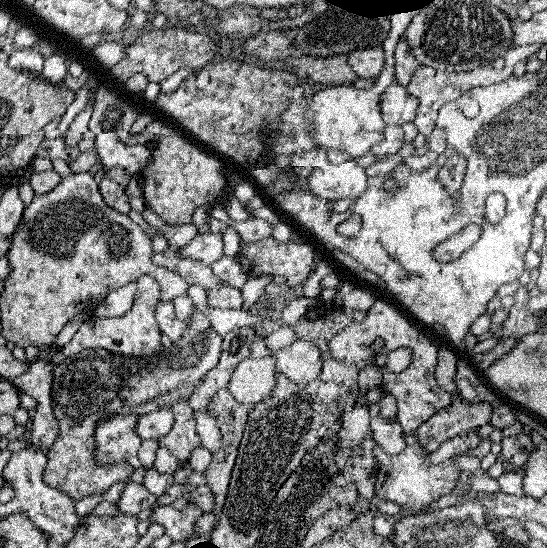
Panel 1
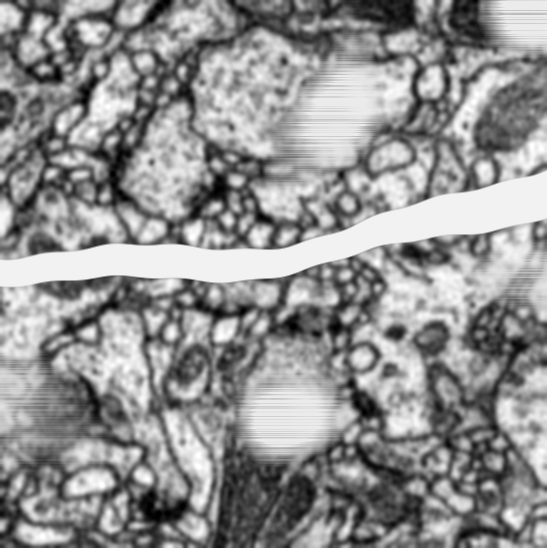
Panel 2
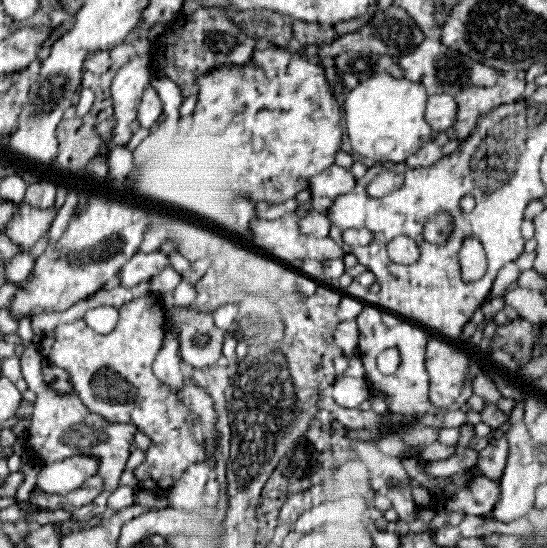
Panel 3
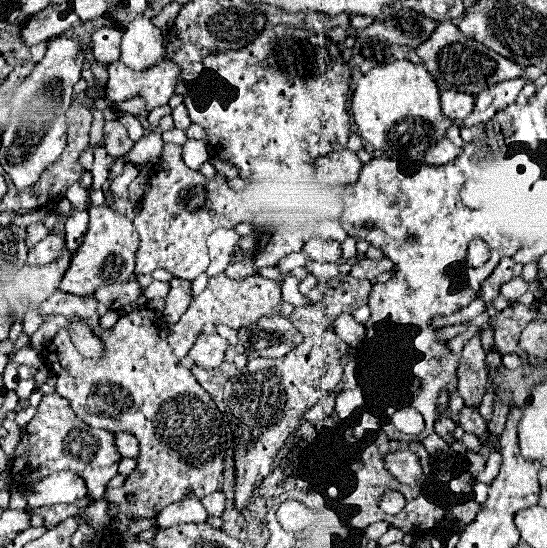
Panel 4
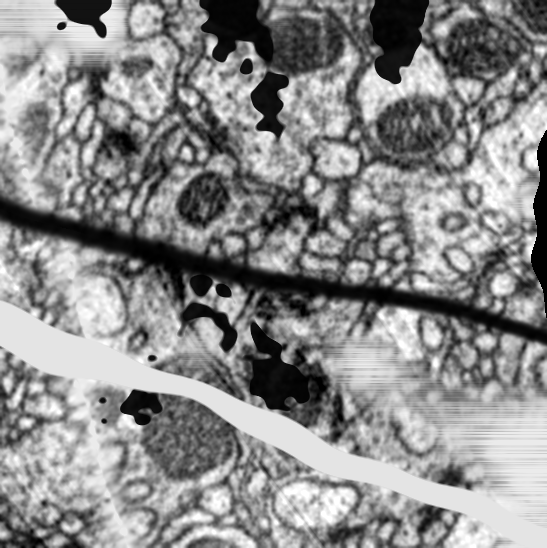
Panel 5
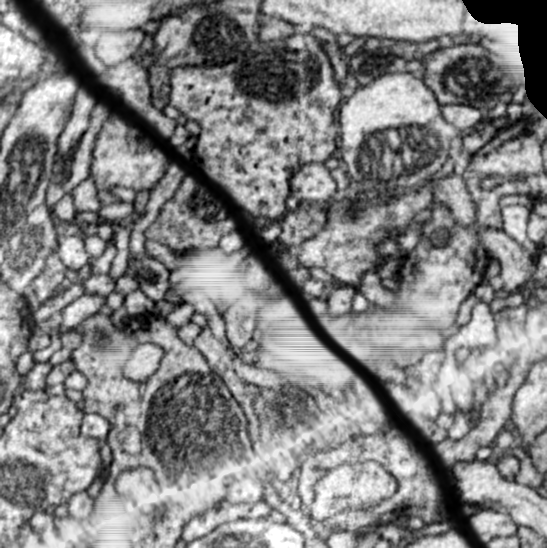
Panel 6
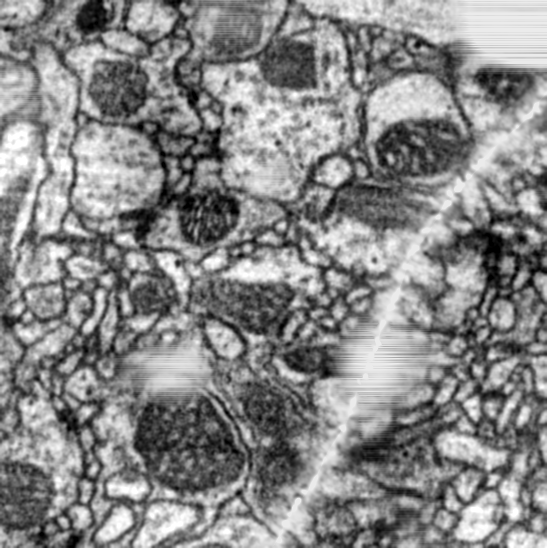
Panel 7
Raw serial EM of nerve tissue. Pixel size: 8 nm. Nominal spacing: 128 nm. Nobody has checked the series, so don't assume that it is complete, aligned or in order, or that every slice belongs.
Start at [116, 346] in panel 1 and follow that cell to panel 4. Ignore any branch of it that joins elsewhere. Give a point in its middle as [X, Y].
[138, 387]

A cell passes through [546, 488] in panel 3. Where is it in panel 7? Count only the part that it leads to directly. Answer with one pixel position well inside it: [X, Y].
[483, 517]

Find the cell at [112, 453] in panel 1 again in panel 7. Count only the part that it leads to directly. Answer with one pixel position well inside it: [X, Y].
[81, 516]

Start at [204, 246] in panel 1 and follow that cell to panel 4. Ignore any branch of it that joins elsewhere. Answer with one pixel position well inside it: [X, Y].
[116, 296]

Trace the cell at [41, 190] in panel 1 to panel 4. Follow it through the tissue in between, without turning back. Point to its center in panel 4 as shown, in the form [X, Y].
[35, 232]

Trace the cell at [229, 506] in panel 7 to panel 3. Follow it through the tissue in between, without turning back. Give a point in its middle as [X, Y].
[211, 492]

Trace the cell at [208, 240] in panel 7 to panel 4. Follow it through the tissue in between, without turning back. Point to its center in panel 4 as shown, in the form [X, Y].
[180, 209]

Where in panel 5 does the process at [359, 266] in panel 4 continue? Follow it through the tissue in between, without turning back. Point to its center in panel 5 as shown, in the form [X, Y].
[367, 252]

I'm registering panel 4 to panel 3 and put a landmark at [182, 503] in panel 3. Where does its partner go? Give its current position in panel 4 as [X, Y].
[178, 514]

